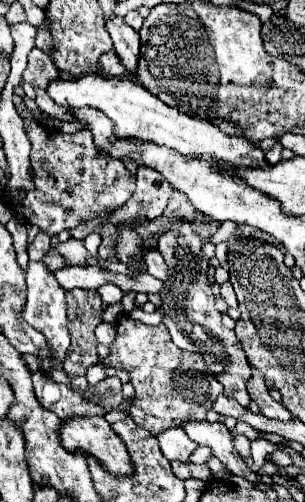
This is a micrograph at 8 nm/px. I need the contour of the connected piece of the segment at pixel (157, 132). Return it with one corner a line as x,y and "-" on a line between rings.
85,74
81,78
69,78
69,80
59,78
49,82
47,94
53,98
55,104
65,108
89,106
89,108
101,110
113,120
113,130
117,138
139,138
139,140
155,142
159,146
175,148
187,158
189,156
207,158
213,168
217,168
221,160
225,160
225,164
233,164
233,168
237,168
237,164
267,164
263,150
251,144
247,138
227,136
215,124
201,118
187,116
177,108
163,104
147,88
125,78
105,78
99,74

